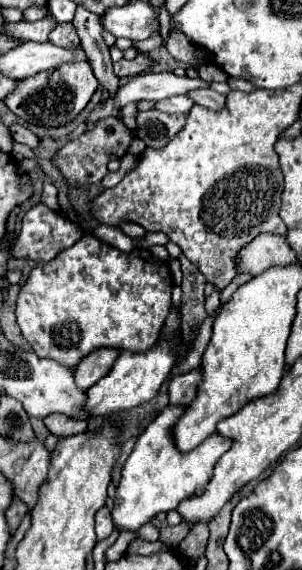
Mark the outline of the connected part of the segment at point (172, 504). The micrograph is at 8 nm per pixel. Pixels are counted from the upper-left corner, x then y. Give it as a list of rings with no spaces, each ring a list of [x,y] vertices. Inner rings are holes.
[[[168,404],[136,440],[136,446],[130,458],[126,460],[126,466],[122,468],[122,478],[116,494],[118,500],[114,498],[112,520],[116,526],[126,530],[136,530],[142,524],[148,524],[158,512],[176,510],[182,500],[200,494],[206,488],[208,480],[212,478],[212,468],[216,460],[232,446],[232,440],[220,436],[220,432],[214,432],[194,450],[182,452],[176,446],[170,430],[176,426],[176,420],[182,416],[182,412],[186,412],[186,406],[176,408]]]

